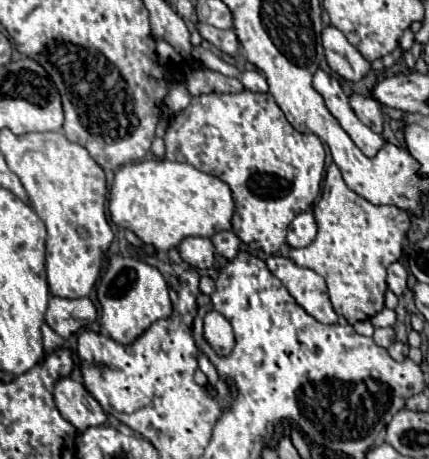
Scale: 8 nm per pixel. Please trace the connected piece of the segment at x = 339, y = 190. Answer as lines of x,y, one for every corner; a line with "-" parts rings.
337,165
327,167
327,175
325,175
325,181
323,181
323,195
321,195
319,203
313,207
313,215
315,215
315,221
317,221
317,227
319,227
315,241
311,245
303,247
303,249
289,247
289,259
299,263
301,267
313,269
315,273
319,273
325,279
327,293
329,293
329,299
333,303
335,313
343,315
349,325
355,325
357,321
371,319
373,315
377,315
385,307
387,267
401,257
403,237
409,229
409,215
395,205
375,207
367,199
353,193
345,185

